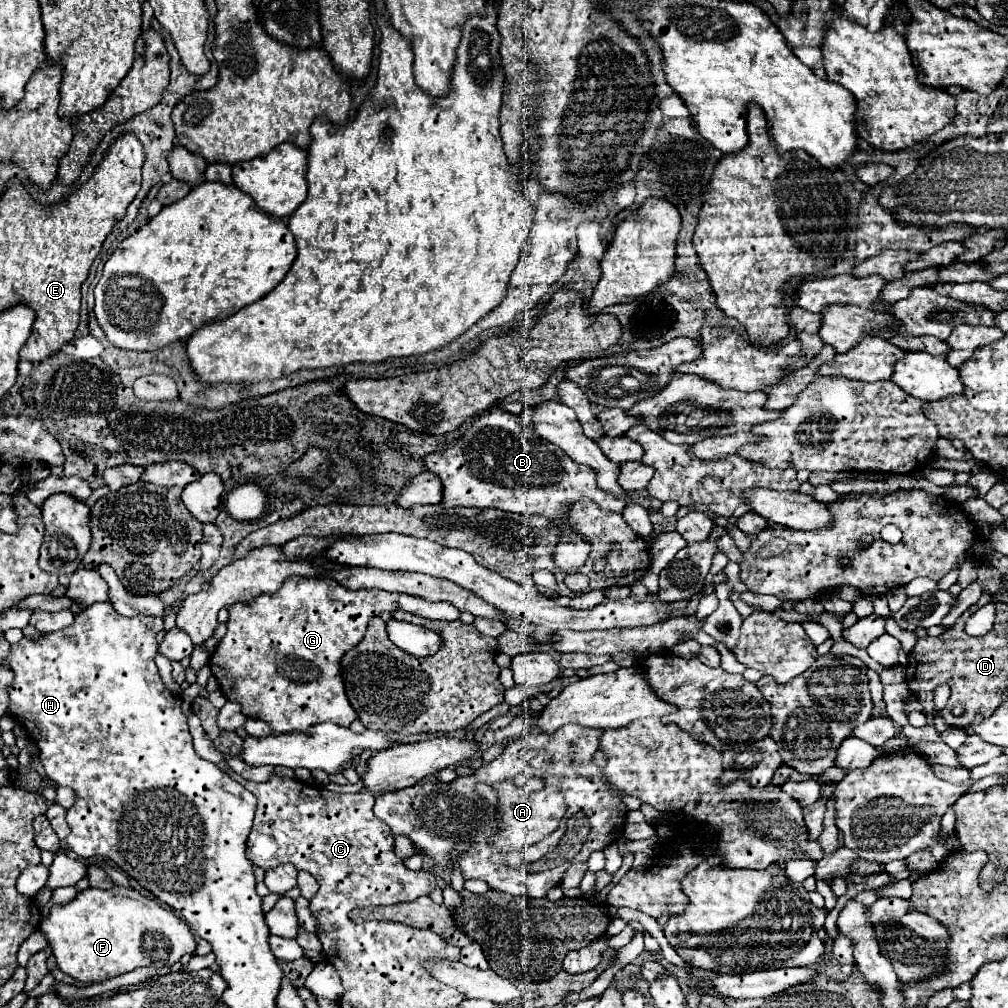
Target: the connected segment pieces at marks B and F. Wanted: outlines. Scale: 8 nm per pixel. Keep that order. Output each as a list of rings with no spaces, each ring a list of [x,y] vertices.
[[[492,408],[480,416],[448,450],[428,454],[424,464],[430,472],[442,478],[444,500],[448,508],[474,506],[474,508],[498,508],[518,514],[540,514],[560,526],[560,542],[554,548],[554,562],[560,570],[570,572],[584,566],[592,544],[582,538],[568,522],[570,506],[578,500],[592,500],[602,510],[622,512],[626,502],[614,498],[596,486],[596,474],[584,464],[576,464],[558,446],[542,442],[534,434],[534,428],[522,422],[502,408]]]
[[[118,884],[110,890],[86,888],[64,906],[52,906],[38,928],[48,938],[58,968],[84,984],[104,982],[140,966],[172,966],[196,948],[190,928],[172,910]]]

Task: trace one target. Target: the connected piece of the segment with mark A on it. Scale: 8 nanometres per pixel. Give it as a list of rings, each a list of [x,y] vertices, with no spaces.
[[[500,782],[496,786],[496,792],[500,800],[498,802],[500,804],[500,812],[498,812],[500,832],[494,836],[494,844],[496,848],[504,852],[532,846],[540,842],[544,836],[552,834],[558,828],[558,820],[562,818],[566,810],[564,796],[556,788],[542,788],[538,792],[526,792],[522,788],[516,788],[512,782]]]

